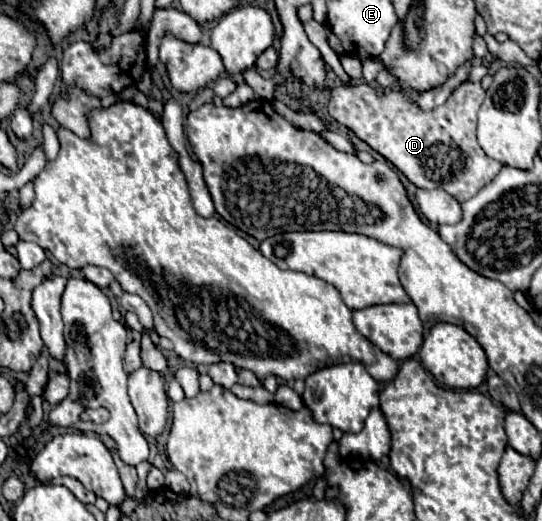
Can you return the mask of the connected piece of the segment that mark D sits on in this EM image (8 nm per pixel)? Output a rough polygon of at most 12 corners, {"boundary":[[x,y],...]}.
{"boundary":[[341,83],[329,115],[419,189],[459,203],[501,163],[477,143],[481,83],[421,109]]}

